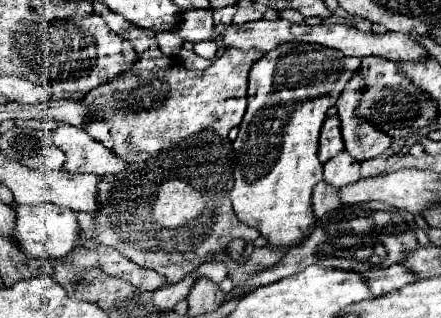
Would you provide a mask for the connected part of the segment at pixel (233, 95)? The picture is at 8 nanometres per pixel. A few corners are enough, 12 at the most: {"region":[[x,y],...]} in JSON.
{"region":[[153,32],[81,98],[129,164],[93,242],[175,284],[253,242],[227,134],[261,52],[169,66]]}

